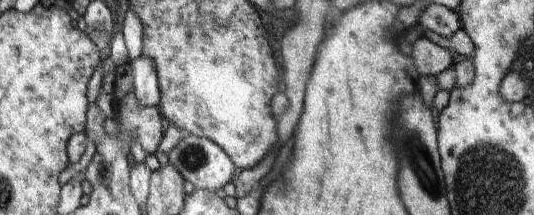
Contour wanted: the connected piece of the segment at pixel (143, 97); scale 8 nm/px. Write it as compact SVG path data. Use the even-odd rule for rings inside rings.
M139 56L132 62L134 94L143 107L159 107L160 89L154 61Z

